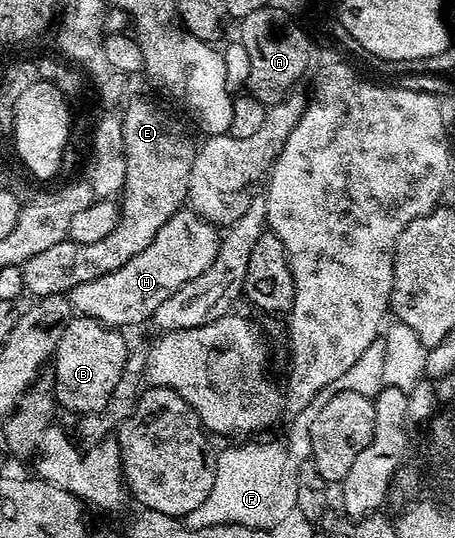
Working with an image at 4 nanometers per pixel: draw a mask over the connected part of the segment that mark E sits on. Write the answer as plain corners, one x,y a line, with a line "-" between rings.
142,98
135,102
127,101
121,116
126,175
116,228
112,228
104,240
96,240
96,244
76,244
67,240
52,244
52,248
24,263
21,268
25,293
34,294
30,296
35,299
53,294
69,295
76,284
88,284
88,280
116,272
116,268
128,264
132,256
144,252
144,248
156,240
156,232
160,232
160,228
172,220
174,213
187,205
188,172
192,168
195,147
190,146
181,124
173,122
156,103
145,102

